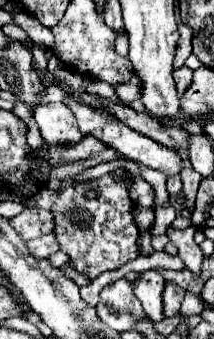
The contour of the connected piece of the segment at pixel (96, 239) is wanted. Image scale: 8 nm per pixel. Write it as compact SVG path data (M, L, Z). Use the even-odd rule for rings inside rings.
M101 176L97 180L75 184L73 178L61 180L55 184L41 184L35 194L25 200L29 208L51 210L55 228L53 236L61 246L61 252L69 256L73 268L85 274L89 280L97 278L105 270L115 270L135 260L139 256L139 228L133 218L133 200L129 198L131 180L121 180L113 176ZM95 190L95 198L87 198L87 192Z

